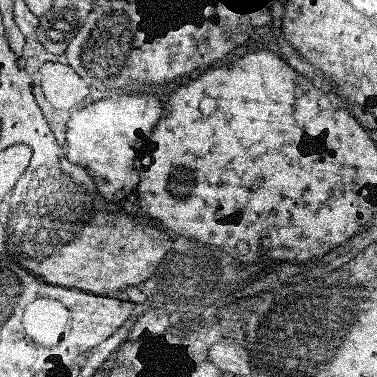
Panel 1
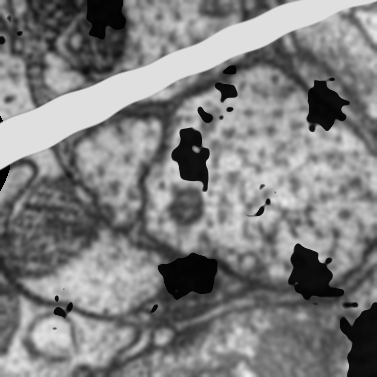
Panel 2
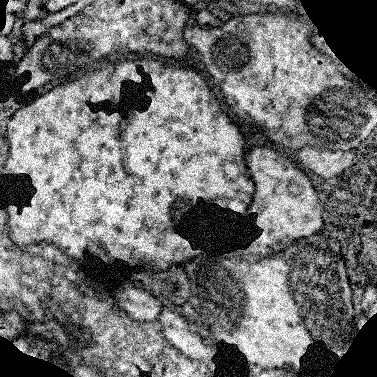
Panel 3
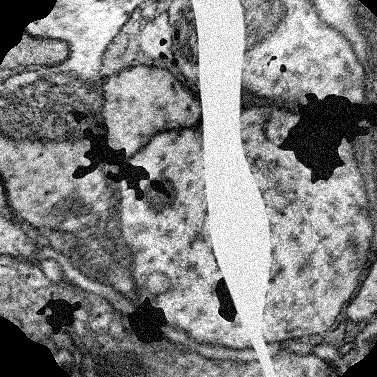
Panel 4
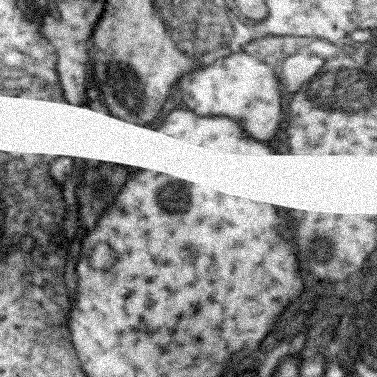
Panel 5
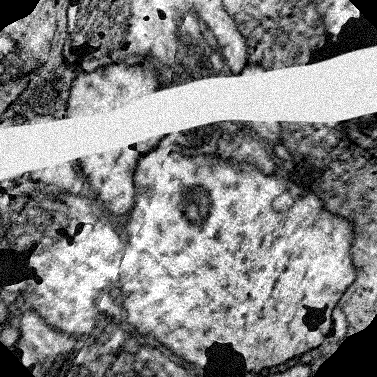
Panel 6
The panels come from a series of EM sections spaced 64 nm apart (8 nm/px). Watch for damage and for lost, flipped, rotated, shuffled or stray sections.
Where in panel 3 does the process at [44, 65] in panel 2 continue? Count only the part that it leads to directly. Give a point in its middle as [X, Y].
[326, 163]

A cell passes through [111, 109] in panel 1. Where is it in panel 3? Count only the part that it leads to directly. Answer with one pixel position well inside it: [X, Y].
[285, 206]

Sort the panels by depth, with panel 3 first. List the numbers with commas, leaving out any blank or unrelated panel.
3, 6, 5, 4, 2, 1

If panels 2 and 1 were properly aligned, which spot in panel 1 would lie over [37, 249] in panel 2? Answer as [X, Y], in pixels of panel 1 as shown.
[33, 238]

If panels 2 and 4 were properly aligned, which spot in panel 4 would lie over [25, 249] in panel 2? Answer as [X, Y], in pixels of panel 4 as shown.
[16, 113]

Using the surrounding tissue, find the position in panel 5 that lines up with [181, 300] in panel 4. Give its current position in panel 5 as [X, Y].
[105, 290]

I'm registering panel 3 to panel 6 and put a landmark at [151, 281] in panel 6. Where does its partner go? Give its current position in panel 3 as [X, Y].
[196, 116]

